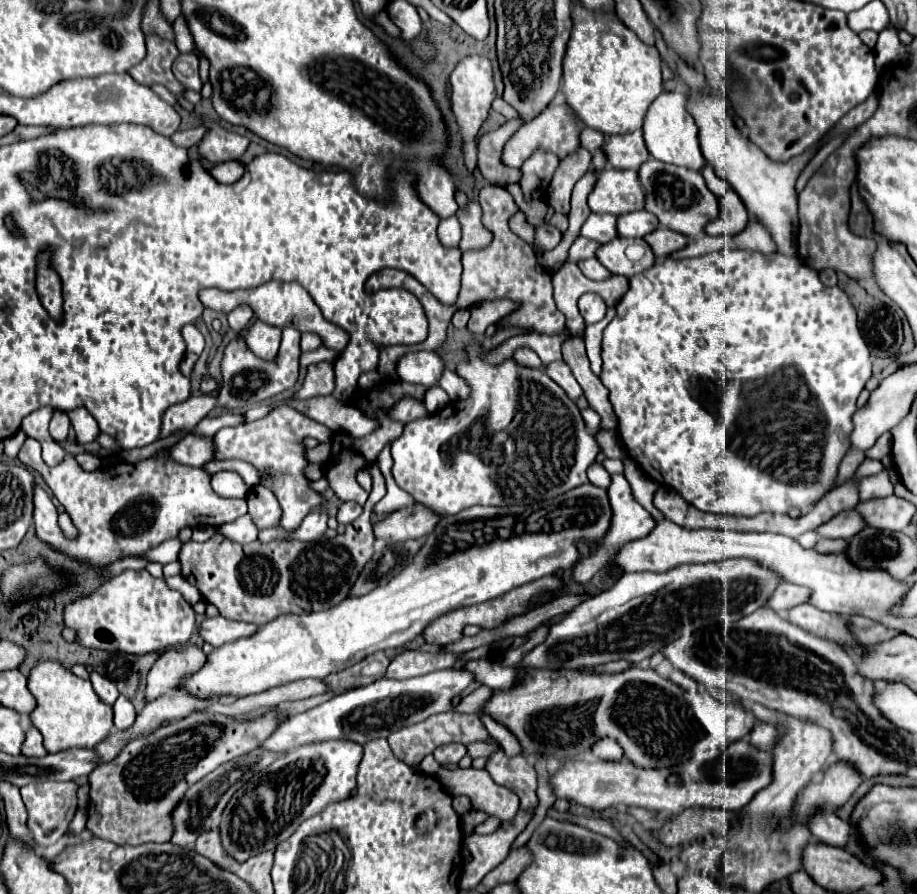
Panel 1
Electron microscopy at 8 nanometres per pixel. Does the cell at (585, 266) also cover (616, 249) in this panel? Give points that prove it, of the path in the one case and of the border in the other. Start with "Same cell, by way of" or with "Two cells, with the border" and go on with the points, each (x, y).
Two cells, with the border (595, 258), (611, 274)

